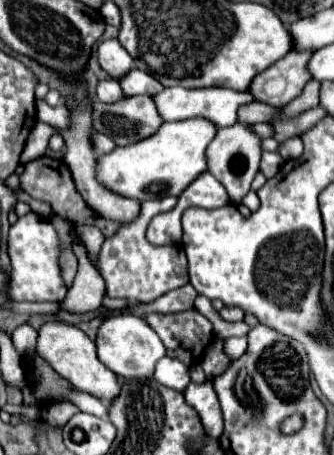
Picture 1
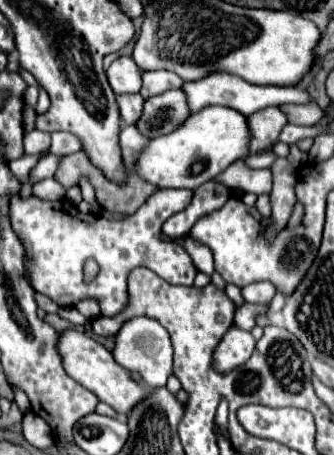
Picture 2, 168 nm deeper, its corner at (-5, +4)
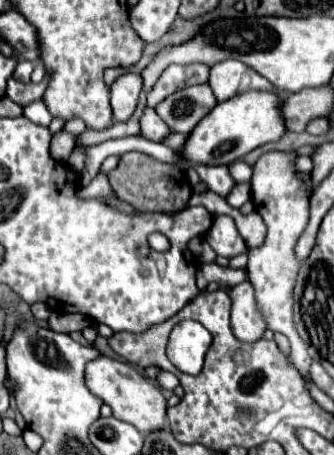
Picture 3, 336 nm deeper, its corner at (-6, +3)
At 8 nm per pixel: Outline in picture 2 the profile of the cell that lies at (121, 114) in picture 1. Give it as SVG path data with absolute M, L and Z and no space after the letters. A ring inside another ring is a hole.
M169 91L145 101L141 123L137 129L147 137L159 137L175 131L191 115L183 91Z

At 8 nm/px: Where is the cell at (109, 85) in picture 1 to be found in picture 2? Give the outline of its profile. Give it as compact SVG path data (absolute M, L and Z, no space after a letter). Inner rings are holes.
M135 93L135 95L125 95L125 97L117 97L119 103L119 111L121 111L121 119L127 125L135 125L141 119L141 111L143 111L143 103L145 99Z

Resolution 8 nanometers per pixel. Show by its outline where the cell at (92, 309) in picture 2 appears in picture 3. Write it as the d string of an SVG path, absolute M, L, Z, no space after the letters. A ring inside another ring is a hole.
M52 314L48 322L50 322L48 328L54 328L56 332L64 332L64 334L70 334L74 330L84 330L86 326L92 324L92 320L82 314Z

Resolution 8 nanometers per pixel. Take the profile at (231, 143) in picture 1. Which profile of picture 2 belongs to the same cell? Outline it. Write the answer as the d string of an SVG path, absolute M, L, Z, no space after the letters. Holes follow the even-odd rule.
M265 107L265 109L249 115L249 127L251 127L249 155L255 155L257 151L261 151L267 145L275 143L279 133L281 133L281 129L287 123L289 123L289 119L281 111L281 107Z

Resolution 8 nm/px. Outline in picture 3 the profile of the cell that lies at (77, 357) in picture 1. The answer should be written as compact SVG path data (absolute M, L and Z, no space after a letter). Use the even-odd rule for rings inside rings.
M100 354L94 362L86 364L86 386L94 396L102 398L102 402L112 408L114 418L132 424L142 434L166 426L166 398L154 382L144 378L136 370L134 364L120 362Z

